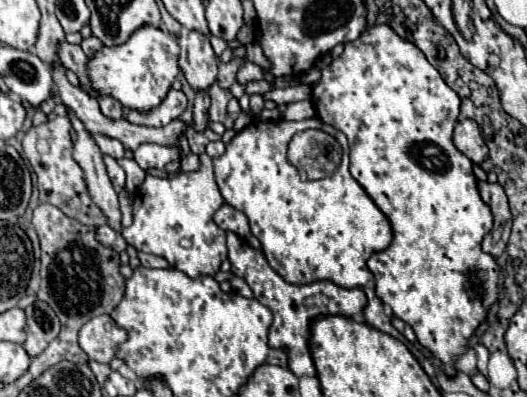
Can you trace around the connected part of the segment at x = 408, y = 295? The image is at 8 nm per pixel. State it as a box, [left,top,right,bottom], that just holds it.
[311,25,499,375]

